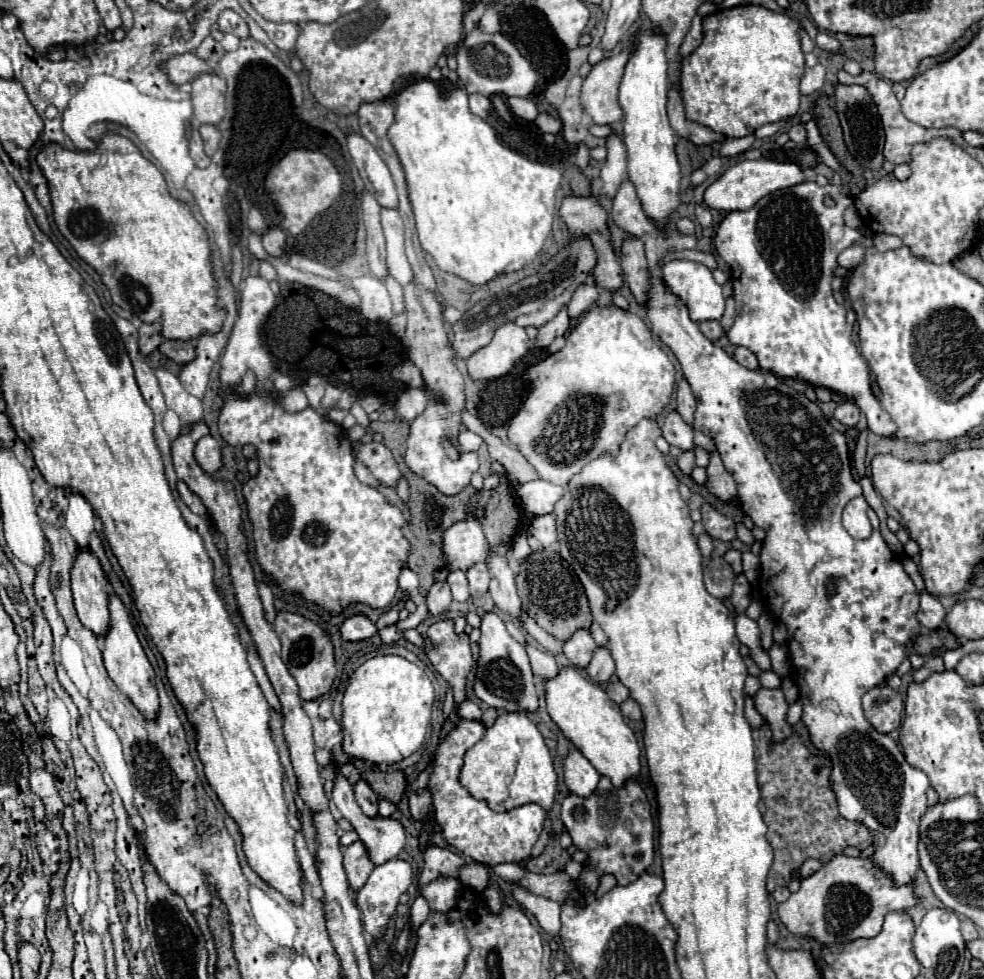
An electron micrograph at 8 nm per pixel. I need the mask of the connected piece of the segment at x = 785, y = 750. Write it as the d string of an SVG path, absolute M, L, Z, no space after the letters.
M764 722L760 728L754 728L754 740L756 740L756 764L758 764L758 786L762 792L762 804L764 804L764 822L768 824L768 842L774 848L774 862L768 874L768 892L772 892L778 886L786 886L792 880L792 872L802 866L804 860L816 858L822 864L826 864L832 856L840 854L846 846L858 846L860 850L868 848L868 836L870 844L874 840L872 832L862 822L846 820L838 814L836 794L830 788L830 774L832 774L832 760L828 756L812 756L806 744L800 740L800 734L792 734L784 742L772 742L772 730Z

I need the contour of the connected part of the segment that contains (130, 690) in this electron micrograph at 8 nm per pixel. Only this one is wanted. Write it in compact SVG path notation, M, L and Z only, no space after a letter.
M112 594L110 596L110 630L104 636L104 664L108 670L108 676L114 680L114 684L132 700L132 704L140 710L140 714L148 720L154 720L158 716L160 710L160 702L158 702L158 692L156 692L156 684L154 684L154 668L148 662L142 644L130 624L130 616L122 604L122 600Z

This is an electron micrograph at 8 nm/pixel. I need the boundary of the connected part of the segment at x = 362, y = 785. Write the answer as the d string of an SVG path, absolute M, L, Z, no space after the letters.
M358 780L354 784L354 794L356 794L356 802L362 808L362 812L370 818L374 818L378 814L378 796L376 792L370 788L370 784L366 780Z

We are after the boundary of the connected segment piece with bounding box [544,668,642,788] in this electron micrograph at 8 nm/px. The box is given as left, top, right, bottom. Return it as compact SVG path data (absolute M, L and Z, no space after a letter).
M562 668L556 678L544 682L544 690L548 712L556 726L602 776L608 776L616 788L622 788L628 780L640 776L638 740L624 722L620 706L606 696L602 686L584 678L578 668Z

